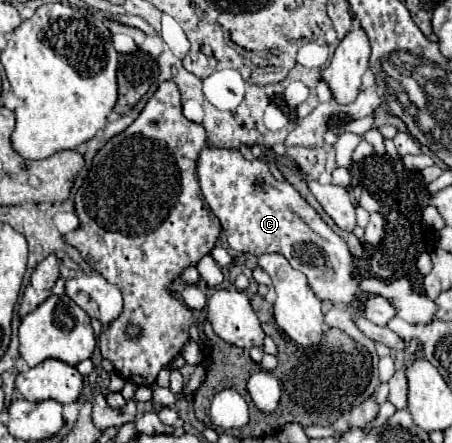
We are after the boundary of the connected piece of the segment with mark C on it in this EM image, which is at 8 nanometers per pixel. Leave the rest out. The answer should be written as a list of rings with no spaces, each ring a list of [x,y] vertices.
[[[204,146],[198,156],[198,182],[202,194],[222,224],[224,236],[228,246],[234,252],[248,252],[254,256],[260,254],[280,254],[284,256],[292,268],[300,270],[308,278],[310,290],[320,298],[332,304],[350,304],[352,298],[358,294],[358,282],[352,278],[354,272],[354,258],[348,250],[348,244],[320,218],[320,214],[298,194],[298,190],[288,182],[278,182],[268,164],[264,160],[246,160],[240,150],[232,148],[218,148],[218,146]]]

